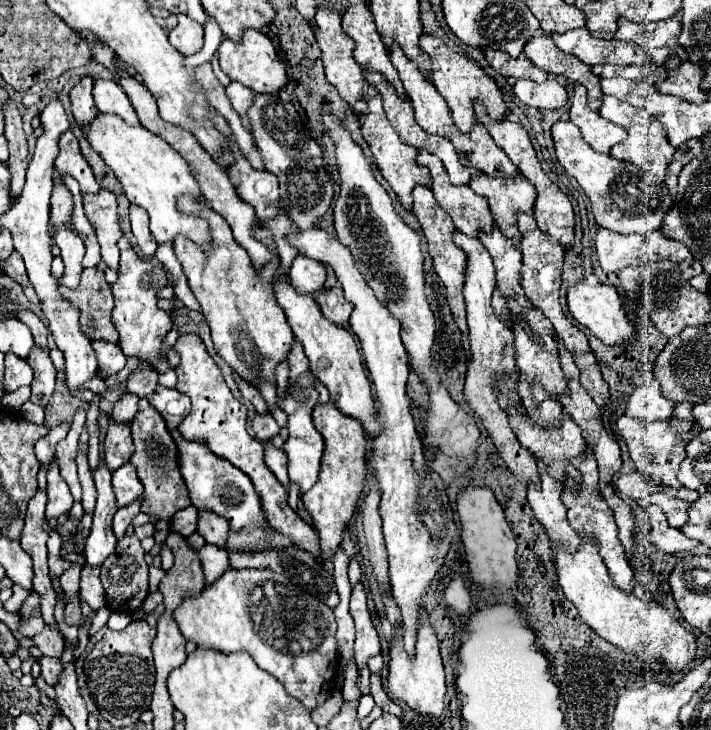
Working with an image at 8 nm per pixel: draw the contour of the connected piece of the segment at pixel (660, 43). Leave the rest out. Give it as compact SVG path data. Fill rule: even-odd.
M678 15L652 23L632 23L620 17L618 31L614 37L620 41L634 41L648 53L650 61L664 63L680 47L678 43L680 31L682 31L682 19Z

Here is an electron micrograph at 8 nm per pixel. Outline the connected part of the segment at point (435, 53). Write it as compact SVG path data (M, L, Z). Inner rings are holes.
M424 33L420 37L420 47L422 51L430 57L430 77L428 81L436 87L436 91L444 97L444 101L448 103L450 107L450 113L452 113L452 121L456 123L456 127L460 131L468 131L474 123L476 123L476 117L474 117L474 109L472 109L472 101L474 99L480 99L484 105L486 105L486 111L490 113L490 117L494 119L502 119L506 115L506 103L502 99L502 93L500 89L496 87L496 83L484 73L482 67L478 67L472 59L460 55L460 53L454 53L450 47L446 47L446 43L434 35L428 35Z

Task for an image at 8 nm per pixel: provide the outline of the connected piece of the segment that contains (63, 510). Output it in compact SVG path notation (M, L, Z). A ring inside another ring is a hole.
M56 461L52 463L52 469L48 471L48 505L46 505L46 521L56 525L62 523L64 515L72 509L72 495L66 485L66 481L60 477L56 469Z

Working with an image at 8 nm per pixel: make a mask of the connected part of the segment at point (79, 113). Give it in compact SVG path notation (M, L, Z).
M84 77L82 81L78 81L74 85L74 89L70 91L70 101L72 101L72 113L74 113L74 119L78 121L78 125L88 131L92 119L98 115L98 109L92 101L92 79L90 77Z

